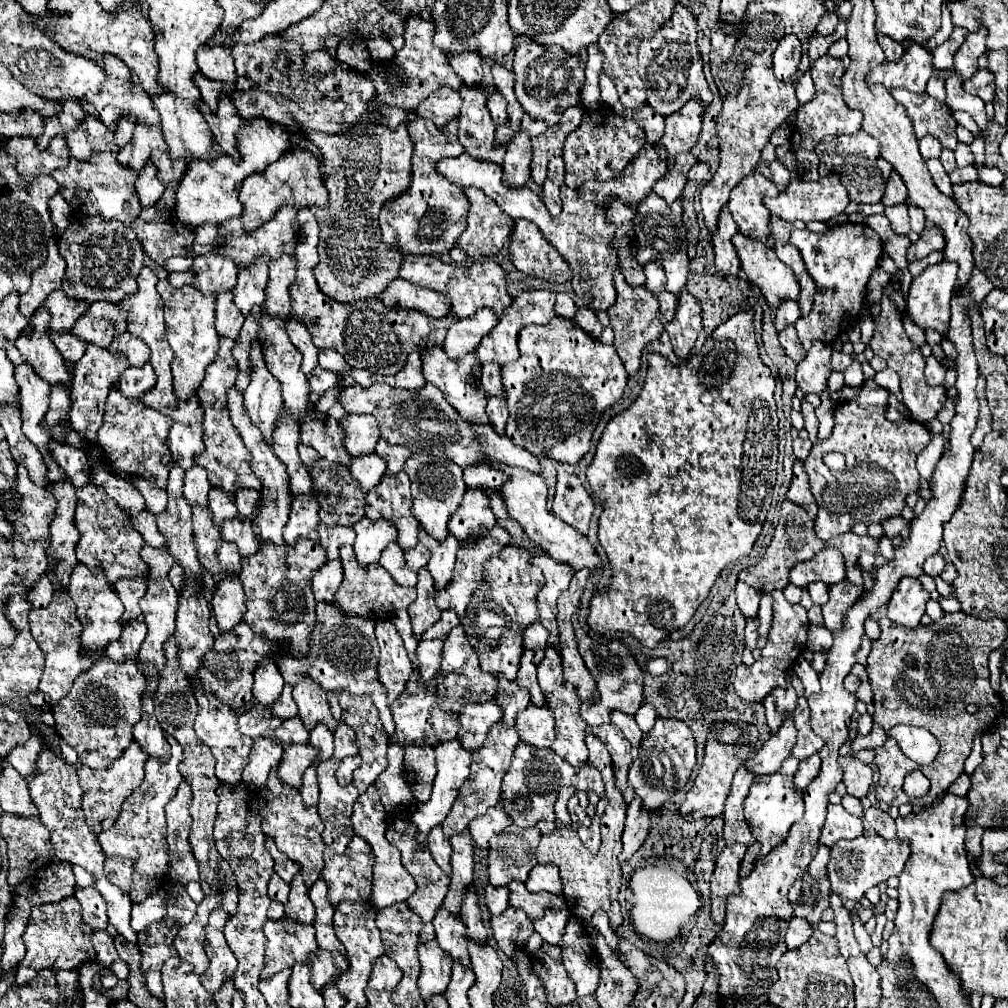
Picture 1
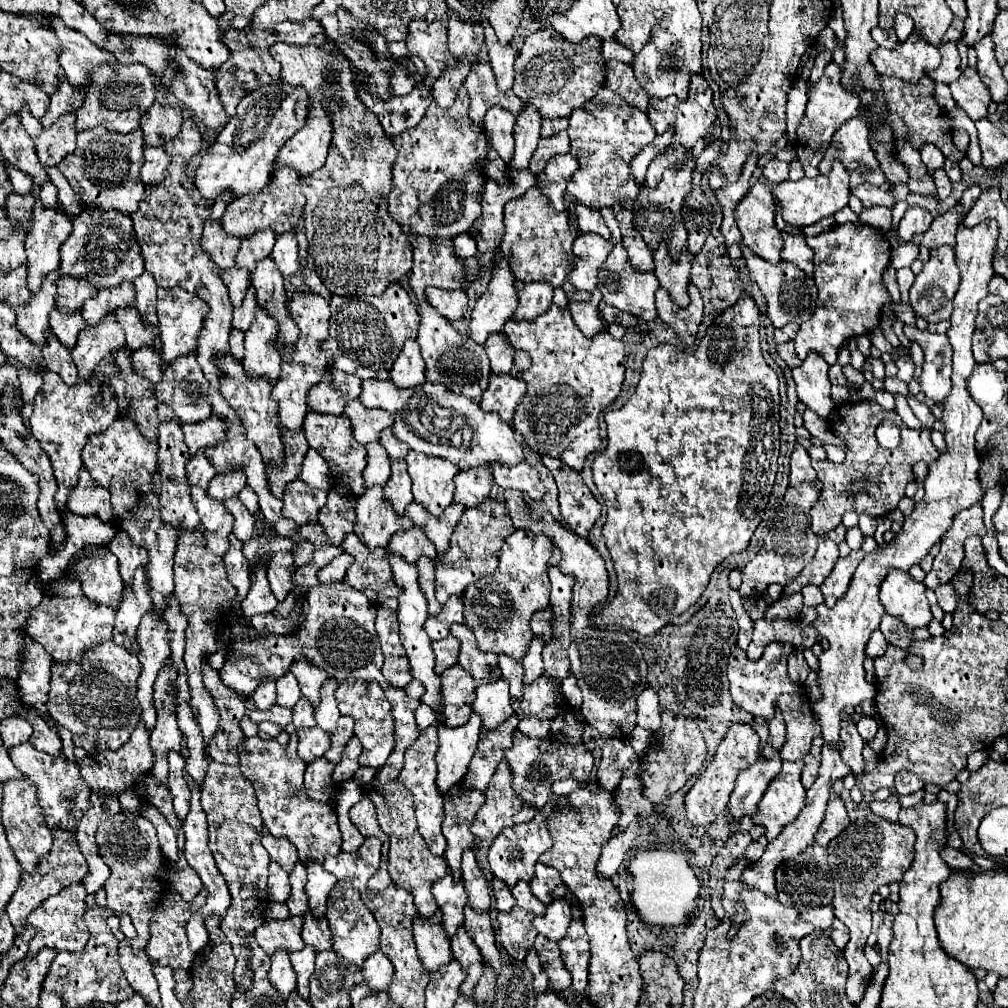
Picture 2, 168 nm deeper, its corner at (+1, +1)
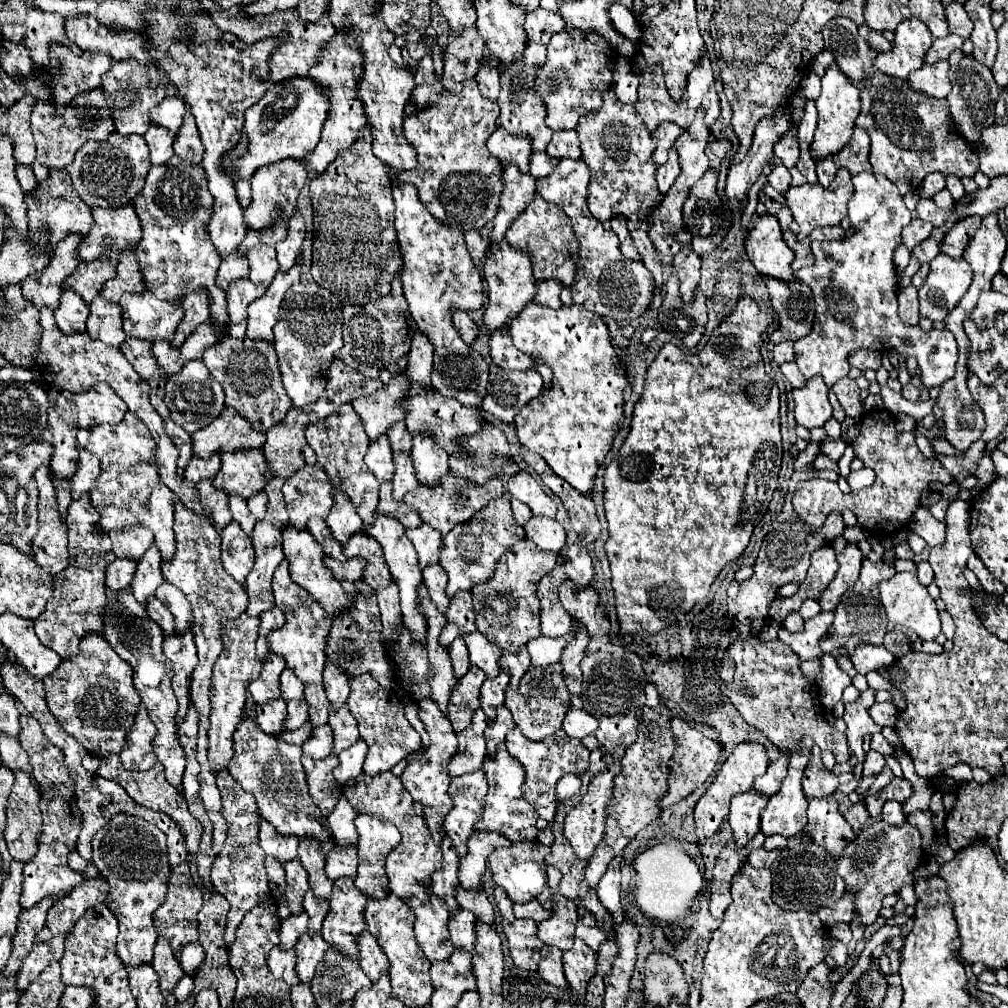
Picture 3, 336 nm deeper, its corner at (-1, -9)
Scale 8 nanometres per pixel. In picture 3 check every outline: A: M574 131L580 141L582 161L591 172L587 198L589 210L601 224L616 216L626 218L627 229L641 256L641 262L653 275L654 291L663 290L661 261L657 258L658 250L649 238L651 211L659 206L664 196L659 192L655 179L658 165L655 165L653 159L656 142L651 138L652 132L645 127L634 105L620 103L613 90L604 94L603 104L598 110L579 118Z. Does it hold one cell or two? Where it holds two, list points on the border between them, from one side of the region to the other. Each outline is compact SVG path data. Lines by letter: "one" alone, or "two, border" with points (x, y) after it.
A: one

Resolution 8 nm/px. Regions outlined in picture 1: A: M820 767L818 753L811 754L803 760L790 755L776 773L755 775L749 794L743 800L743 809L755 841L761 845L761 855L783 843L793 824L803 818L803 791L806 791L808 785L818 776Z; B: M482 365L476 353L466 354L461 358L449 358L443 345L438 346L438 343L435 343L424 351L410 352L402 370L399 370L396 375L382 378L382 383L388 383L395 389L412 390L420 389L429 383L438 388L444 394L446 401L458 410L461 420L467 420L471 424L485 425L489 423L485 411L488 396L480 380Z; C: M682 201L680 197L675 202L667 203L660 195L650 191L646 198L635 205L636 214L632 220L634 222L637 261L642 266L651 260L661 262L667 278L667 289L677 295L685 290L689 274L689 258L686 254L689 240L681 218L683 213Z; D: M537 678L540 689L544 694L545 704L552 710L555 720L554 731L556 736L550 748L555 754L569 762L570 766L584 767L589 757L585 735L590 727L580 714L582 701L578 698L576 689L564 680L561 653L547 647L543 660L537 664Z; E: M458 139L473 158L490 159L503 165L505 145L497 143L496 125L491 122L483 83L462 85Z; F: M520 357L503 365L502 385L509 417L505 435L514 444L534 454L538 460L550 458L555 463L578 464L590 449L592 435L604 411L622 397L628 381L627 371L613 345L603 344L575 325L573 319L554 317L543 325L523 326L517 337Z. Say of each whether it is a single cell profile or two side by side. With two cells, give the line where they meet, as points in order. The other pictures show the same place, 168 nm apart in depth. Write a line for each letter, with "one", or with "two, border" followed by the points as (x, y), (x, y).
A: two, border (801, 760), (794, 772), (792, 781), (802, 791)
B: two, border (421, 351), (421, 373), (426, 383)
C: one
D: one
E: one
F: one

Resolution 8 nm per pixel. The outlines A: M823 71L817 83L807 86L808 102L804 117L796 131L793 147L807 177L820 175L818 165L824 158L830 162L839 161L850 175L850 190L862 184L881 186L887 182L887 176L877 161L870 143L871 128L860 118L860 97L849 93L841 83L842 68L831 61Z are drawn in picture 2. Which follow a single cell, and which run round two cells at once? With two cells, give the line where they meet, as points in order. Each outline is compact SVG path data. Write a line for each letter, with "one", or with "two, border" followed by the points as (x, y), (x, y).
A: two, border (859, 117), (849, 118), (832, 135), (823, 153), (824, 157)

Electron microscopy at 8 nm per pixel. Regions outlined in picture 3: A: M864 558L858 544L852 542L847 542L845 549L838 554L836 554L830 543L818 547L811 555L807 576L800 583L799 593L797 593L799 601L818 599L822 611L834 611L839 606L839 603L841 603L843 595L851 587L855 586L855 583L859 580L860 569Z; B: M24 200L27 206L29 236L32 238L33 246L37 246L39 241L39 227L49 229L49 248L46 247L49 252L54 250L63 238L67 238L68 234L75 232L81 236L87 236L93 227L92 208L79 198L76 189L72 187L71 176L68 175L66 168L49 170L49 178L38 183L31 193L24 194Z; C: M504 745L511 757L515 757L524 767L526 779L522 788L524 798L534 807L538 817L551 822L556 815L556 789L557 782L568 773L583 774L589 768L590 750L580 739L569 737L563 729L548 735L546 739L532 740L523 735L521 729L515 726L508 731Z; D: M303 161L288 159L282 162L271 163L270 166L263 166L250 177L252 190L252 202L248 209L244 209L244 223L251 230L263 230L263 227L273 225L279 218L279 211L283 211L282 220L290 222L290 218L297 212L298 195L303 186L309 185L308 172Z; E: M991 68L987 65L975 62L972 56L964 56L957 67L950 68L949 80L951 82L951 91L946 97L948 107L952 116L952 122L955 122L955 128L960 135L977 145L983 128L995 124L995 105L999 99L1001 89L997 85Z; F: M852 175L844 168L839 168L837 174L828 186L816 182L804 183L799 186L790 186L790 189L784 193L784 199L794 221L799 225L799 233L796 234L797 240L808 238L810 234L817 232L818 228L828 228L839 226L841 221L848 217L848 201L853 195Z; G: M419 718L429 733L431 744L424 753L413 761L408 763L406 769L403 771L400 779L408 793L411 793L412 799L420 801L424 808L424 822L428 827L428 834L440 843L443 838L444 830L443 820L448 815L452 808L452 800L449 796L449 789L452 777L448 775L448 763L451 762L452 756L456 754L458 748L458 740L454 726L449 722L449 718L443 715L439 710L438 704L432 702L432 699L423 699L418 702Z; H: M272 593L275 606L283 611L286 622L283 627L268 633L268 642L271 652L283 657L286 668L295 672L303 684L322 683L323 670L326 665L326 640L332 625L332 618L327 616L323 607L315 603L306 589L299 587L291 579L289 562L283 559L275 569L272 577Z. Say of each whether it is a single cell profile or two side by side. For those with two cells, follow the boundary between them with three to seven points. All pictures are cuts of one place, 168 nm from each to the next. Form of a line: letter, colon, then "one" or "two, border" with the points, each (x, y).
A: two, border (836, 554), (835, 557), (838, 564), (836, 572), (818, 598)
B: one
C: one
D: one
E: one
F: one
G: one
H: one

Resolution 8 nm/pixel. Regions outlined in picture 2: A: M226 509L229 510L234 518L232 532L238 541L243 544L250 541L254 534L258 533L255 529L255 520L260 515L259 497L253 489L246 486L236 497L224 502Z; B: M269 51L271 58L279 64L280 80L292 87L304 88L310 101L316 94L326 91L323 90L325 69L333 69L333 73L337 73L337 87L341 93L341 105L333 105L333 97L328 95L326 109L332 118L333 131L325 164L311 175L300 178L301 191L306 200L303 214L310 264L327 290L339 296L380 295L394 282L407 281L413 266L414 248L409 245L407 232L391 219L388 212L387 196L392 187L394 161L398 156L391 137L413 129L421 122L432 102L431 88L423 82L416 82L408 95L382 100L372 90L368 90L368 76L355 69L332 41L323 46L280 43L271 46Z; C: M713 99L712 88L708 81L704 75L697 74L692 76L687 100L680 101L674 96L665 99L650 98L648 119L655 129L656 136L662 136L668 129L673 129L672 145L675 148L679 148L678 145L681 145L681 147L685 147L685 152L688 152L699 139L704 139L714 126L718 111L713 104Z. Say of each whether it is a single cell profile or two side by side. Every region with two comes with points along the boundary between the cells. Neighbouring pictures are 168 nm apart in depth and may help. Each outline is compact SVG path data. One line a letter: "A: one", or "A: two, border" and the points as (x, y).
A: two, border (238, 495), (240, 502), (256, 516)
B: two, border (350, 64), (353, 90), (359, 100), (377, 118), (384, 132), (390, 137)
C: one

